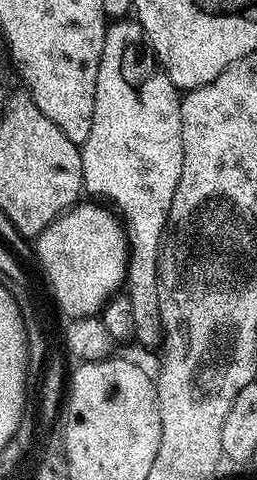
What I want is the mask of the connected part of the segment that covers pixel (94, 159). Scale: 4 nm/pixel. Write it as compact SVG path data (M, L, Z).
M113 21L98 64L94 120L80 155L84 190L97 194L92 196L111 204L123 216L129 244L126 297L134 308L135 341L144 346L159 347L164 337L158 312L158 252L174 188L182 176L181 97L181 91L146 49L139 22Z

